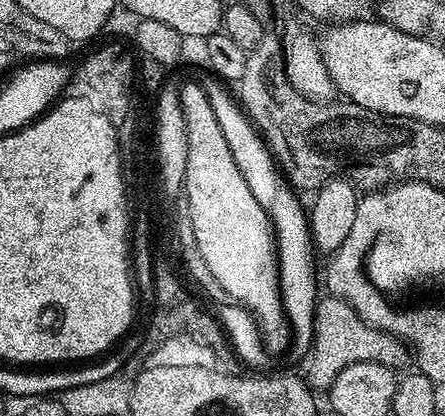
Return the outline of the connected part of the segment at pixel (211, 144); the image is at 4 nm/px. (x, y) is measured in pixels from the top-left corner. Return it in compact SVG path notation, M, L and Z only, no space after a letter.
M202 82L187 83L179 87L181 109L185 113L185 133L189 141L187 156L187 208L191 214L193 233L197 237L197 249L201 249L201 257L205 257L205 265L209 265L209 273L217 277L221 289L236 304L247 308L258 324L264 348L271 357L286 352L293 342L291 323L283 309L283 292L279 290L279 264L277 248L273 242L273 228L267 211L257 203L249 191L241 170L233 161L232 150L229 149L225 136L221 133L220 122L217 121L209 97L206 96Z

